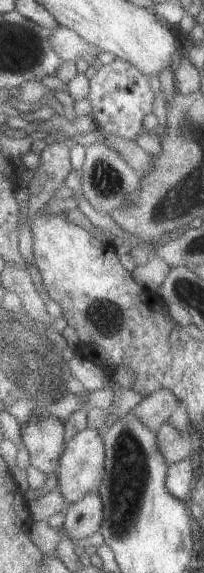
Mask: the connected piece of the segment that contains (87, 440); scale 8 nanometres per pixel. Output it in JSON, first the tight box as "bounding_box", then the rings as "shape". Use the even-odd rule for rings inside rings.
{"bounding_box":[57,427,107,505],"shape":[[[87,427],[69,442],[57,470],[59,488],[63,491],[68,505],[83,500],[92,492],[100,492],[101,485],[105,482],[106,477],[107,456],[106,440],[105,437],[101,436],[98,429]]]}

